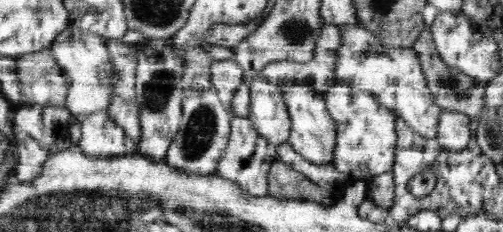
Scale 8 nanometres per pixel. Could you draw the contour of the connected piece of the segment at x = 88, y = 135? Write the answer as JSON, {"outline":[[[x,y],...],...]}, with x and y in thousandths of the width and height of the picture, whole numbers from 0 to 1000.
{"outline":[[[211,478],[169,496],[161,547],[163,595],[155,621],[173,668],[219,681],[272,655],[272,621],[252,599],[247,560],[219,517]]]}

